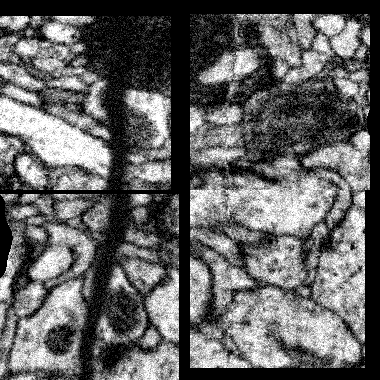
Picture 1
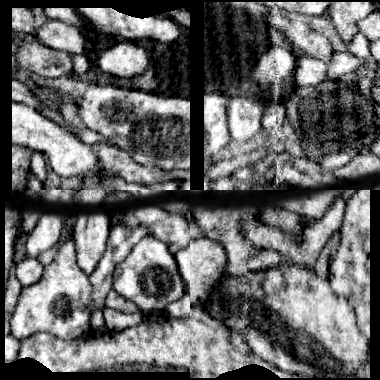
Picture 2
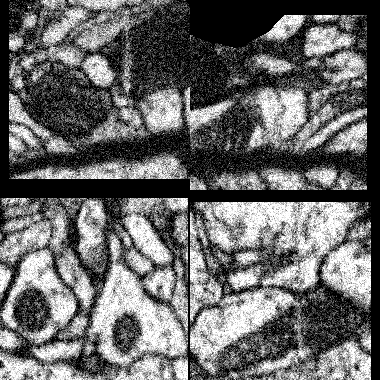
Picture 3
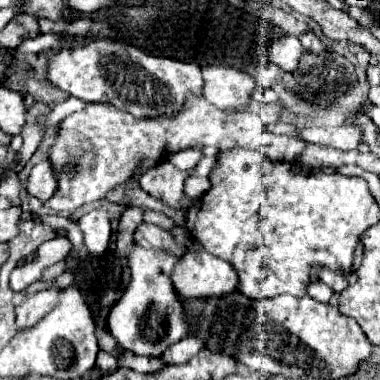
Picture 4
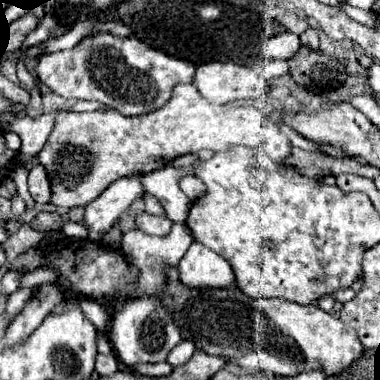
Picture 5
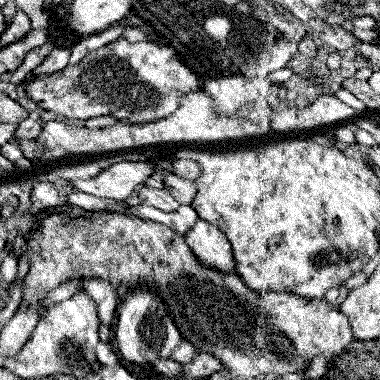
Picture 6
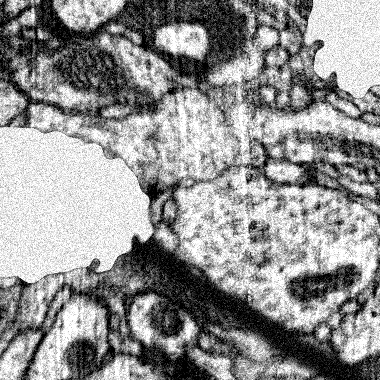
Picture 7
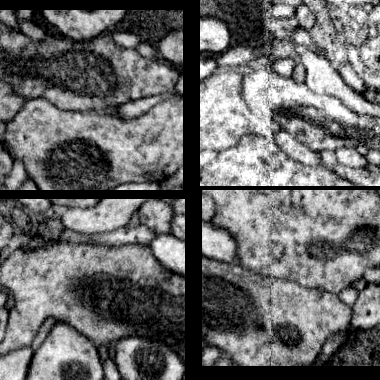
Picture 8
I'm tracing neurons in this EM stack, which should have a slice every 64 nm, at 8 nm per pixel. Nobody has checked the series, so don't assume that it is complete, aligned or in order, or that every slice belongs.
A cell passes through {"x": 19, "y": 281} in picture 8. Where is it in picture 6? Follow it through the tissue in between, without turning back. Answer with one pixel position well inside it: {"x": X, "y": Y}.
{"x": 256, "y": 336}

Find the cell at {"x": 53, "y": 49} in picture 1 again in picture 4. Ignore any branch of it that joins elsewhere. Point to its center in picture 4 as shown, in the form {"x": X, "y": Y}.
{"x": 22, "y": 27}

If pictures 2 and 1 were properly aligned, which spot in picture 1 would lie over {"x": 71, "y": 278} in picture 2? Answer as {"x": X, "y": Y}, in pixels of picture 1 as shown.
{"x": 76, "y": 312}

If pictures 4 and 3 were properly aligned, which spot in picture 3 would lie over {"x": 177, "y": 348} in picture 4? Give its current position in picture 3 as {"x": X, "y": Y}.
{"x": 9, "y": 339}

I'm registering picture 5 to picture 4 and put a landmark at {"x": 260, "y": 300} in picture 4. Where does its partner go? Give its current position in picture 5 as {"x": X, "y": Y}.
{"x": 258, "y": 300}

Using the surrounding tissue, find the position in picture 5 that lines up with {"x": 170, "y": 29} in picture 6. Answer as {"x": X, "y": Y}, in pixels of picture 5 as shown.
{"x": 159, "y": 24}

